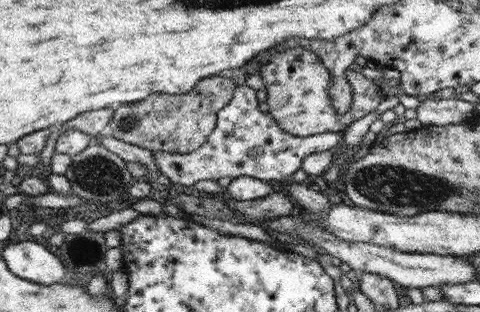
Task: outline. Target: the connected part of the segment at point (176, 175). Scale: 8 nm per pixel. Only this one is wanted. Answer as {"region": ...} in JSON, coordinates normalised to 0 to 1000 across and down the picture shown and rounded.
{"region":[[[515,272],[492,276],[479,330],[452,359],[452,407],[433,439],[431,458],[392,494],[363,497],[358,487],[319,494],[325,535],[354,583],[404,596],[427,577],[521,564],[546,580],[594,580],[606,574],[631,535],[642,500],[688,484],[717,449],[715,429],[675,423],[652,436],[604,436],[581,391],[558,359],[538,349],[533,292]]]}

